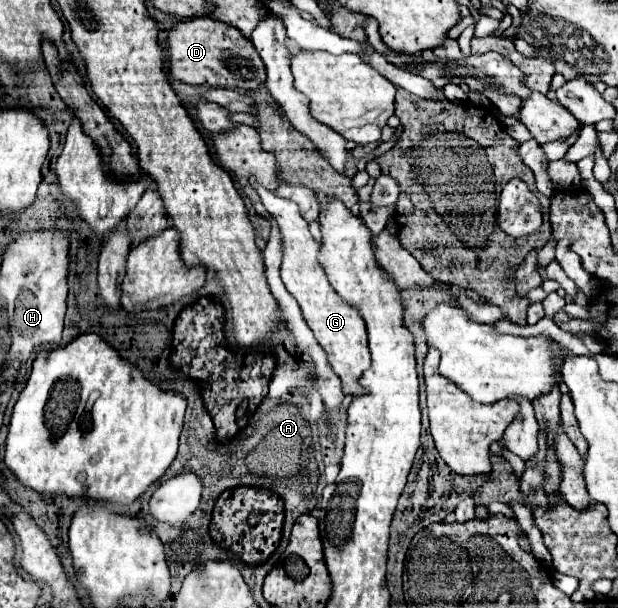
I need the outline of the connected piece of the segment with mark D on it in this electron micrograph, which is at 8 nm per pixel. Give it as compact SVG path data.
M210 17L180 19L168 31L168 69L170 77L190 85L246 89L256 91L264 87L266 71L260 55L252 47L252 41L242 37L236 27L214 21Z

